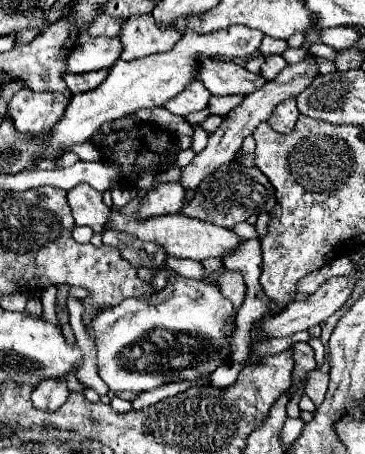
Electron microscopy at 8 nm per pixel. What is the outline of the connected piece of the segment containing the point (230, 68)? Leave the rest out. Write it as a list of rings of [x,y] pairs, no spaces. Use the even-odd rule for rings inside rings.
[[[210,58],[200,64],[196,80],[200,80],[214,96],[248,96],[268,82],[264,76],[248,72],[244,66]]]

